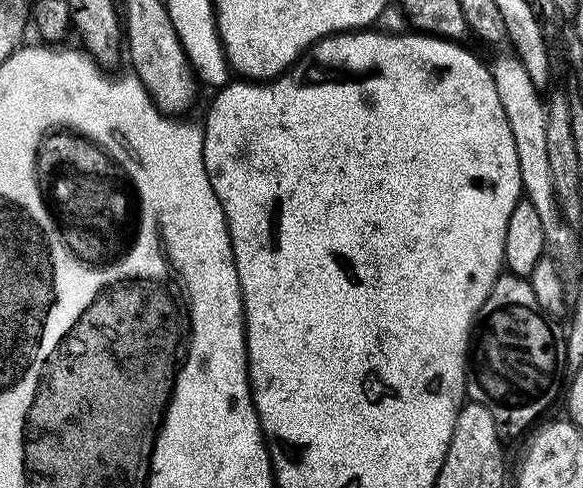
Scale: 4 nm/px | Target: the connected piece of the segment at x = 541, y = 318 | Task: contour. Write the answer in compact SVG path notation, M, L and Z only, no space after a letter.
M510 272L500 273L475 319L467 360L466 397L491 413L504 440L522 439L544 417L555 397L560 397L567 344L551 322L552 315L541 308L530 281Z

